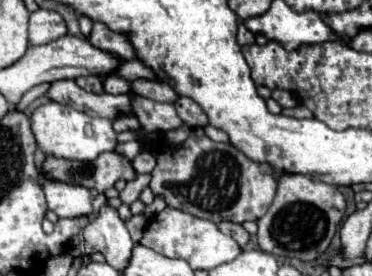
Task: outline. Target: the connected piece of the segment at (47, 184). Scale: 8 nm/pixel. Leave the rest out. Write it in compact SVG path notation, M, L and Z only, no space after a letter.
M42 176L42 190L46 194L48 208L56 212L60 218L76 218L92 214L92 198L88 188L84 186L72 186Z

